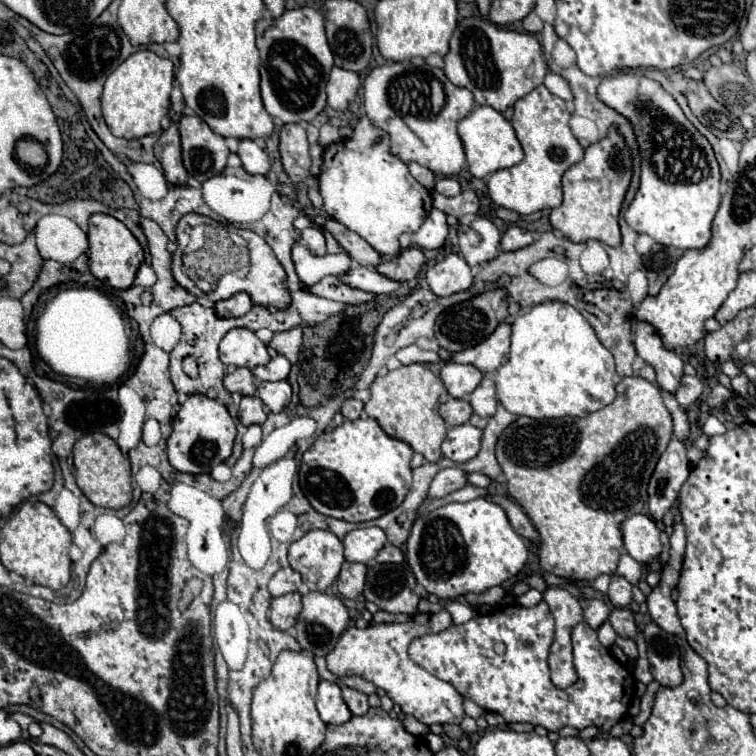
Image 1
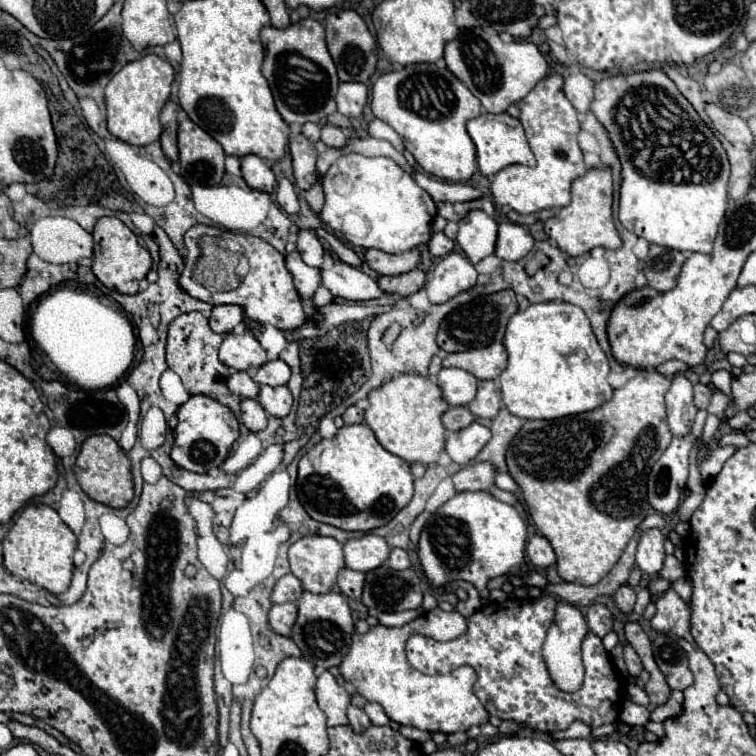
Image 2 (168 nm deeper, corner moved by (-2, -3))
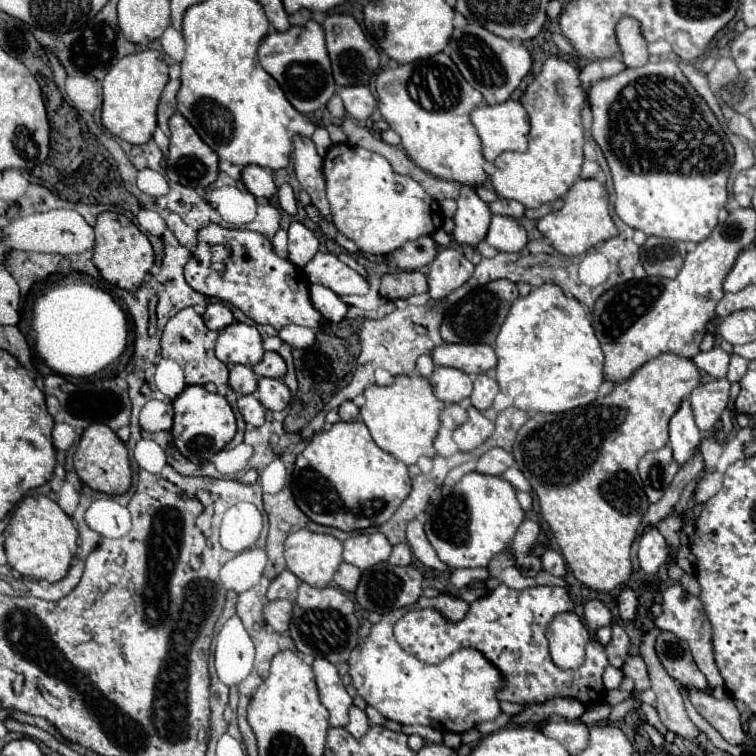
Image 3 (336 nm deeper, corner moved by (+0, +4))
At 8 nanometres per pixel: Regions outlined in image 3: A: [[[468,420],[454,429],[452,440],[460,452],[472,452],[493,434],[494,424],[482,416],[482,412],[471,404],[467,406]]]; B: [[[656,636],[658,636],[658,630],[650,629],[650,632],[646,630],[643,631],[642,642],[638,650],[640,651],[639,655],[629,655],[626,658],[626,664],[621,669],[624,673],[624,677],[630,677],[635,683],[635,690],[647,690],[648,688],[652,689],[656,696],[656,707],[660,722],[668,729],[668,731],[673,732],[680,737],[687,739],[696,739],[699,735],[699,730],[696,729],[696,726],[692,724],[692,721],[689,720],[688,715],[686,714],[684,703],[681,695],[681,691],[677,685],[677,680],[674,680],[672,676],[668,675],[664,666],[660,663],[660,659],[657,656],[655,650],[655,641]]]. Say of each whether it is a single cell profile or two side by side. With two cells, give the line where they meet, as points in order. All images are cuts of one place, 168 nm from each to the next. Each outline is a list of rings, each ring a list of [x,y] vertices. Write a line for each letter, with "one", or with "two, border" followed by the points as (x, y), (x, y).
A: one
B: two, border (639, 654), (646, 667), (649, 687)

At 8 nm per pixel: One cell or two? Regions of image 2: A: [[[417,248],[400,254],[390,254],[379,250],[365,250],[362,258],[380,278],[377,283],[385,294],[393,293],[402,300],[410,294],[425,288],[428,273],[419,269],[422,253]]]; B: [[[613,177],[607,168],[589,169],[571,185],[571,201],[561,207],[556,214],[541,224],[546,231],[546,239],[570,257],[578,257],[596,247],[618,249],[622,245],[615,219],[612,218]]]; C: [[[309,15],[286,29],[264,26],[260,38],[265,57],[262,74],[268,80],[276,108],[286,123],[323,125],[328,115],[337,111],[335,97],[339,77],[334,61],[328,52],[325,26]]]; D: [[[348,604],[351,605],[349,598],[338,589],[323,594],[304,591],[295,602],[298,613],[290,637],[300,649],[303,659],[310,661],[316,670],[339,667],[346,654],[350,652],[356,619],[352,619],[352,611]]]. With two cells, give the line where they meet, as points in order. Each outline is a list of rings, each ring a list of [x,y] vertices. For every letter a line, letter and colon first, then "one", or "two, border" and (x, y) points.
A: two, border (418, 268), (401, 274), (384, 274), (380, 276)
B: one
C: one
D: one

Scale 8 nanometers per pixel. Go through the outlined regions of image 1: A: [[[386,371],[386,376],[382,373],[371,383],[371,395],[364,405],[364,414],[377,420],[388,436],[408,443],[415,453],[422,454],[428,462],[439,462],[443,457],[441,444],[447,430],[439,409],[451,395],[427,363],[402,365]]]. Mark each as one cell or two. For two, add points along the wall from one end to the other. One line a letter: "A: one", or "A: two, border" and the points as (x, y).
A: one

